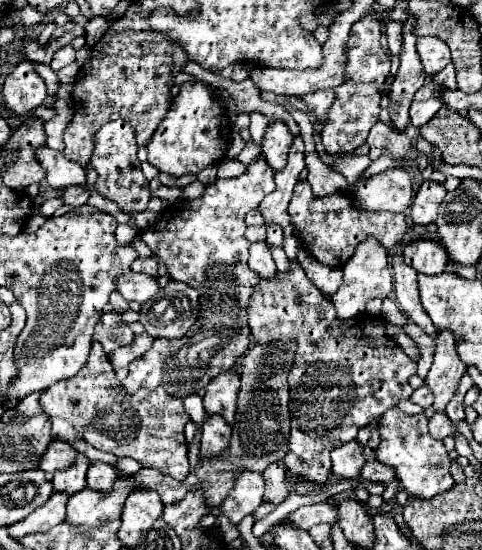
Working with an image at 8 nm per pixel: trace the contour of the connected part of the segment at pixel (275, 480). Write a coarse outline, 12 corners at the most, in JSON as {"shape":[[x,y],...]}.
{"shape":[[283,461],[263,471],[265,493],[255,519],[269,515],[289,495]]}

